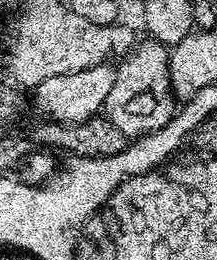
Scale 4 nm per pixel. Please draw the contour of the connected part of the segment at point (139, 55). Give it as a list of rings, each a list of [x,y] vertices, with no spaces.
[[[145,40],[142,46],[134,45],[120,62],[121,66],[116,67],[115,88],[111,88],[107,95],[103,114],[123,132],[125,138],[136,140],[166,126],[175,113],[175,99],[169,79],[169,50],[160,42]]]

